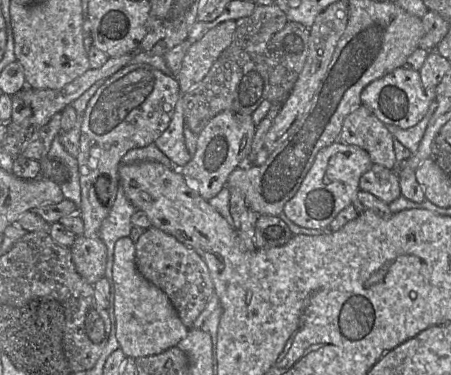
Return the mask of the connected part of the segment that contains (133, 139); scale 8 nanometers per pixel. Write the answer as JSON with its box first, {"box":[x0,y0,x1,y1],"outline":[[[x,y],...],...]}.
{"box":[77,63,182,237],"outline":[[[129,63],[103,81],[89,100],[82,115],[80,147],[77,156],[81,205],[79,215],[84,222],[84,236],[98,237],[103,220],[108,216],[117,196],[119,186],[118,168],[121,158],[131,149],[155,143],[168,128],[177,100],[182,96],[174,76],[142,63]]]}

